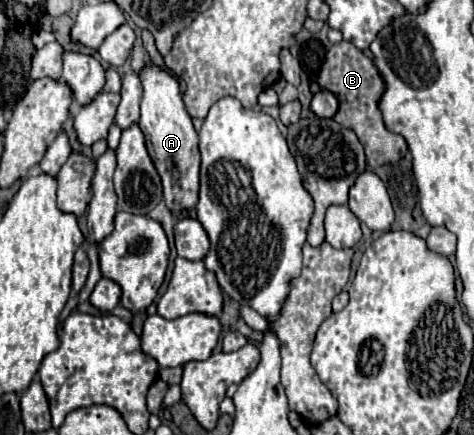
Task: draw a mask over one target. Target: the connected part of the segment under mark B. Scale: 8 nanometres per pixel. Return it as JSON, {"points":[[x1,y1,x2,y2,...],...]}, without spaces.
{"points":[[350,42,332,44,332,48,326,54,326,62,318,74,318,86,330,90,338,98,340,106,338,114,334,114,334,120,338,120,338,124,342,124,344,128,356,132,360,144,366,150,366,160,370,168,398,162,408,152,406,140,398,134,388,132,384,126,382,112,378,108,378,100,382,98,382,92,386,88,384,80,378,68,374,68,374,62,366,58,358,48,354,48,354,44]]}

